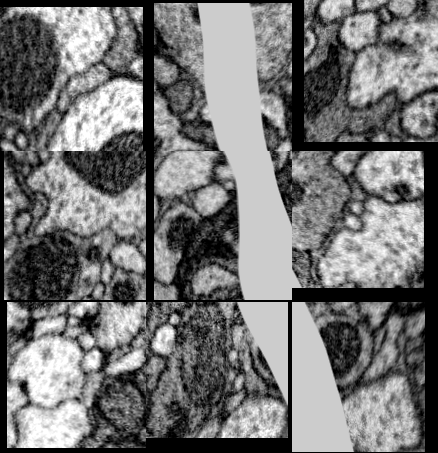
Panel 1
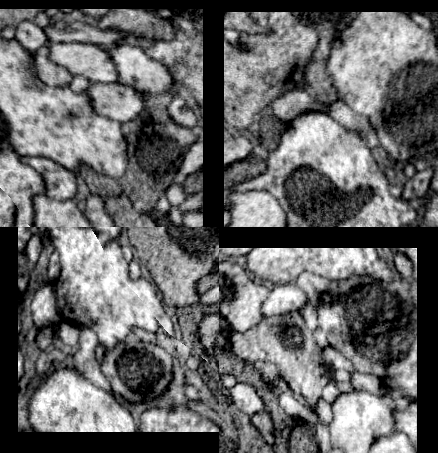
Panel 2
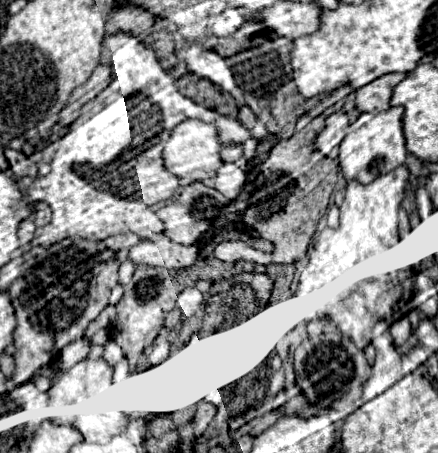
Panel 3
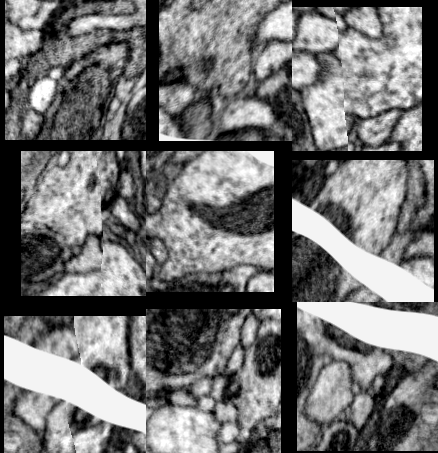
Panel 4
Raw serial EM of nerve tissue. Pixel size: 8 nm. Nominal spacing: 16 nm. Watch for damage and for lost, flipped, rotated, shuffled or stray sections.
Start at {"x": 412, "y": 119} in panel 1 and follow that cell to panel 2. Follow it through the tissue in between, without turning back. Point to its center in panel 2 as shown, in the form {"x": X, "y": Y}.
{"x": 59, "y": 183}

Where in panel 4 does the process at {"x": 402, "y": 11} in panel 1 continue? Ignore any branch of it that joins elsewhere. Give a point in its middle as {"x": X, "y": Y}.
{"x": 365, "y": 21}

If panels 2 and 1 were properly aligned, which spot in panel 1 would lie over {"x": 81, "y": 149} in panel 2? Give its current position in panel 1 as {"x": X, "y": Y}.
{"x": 390, "y": 81}

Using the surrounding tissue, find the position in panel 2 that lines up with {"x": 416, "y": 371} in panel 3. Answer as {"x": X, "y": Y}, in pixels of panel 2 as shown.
{"x": 59, "y": 367}

